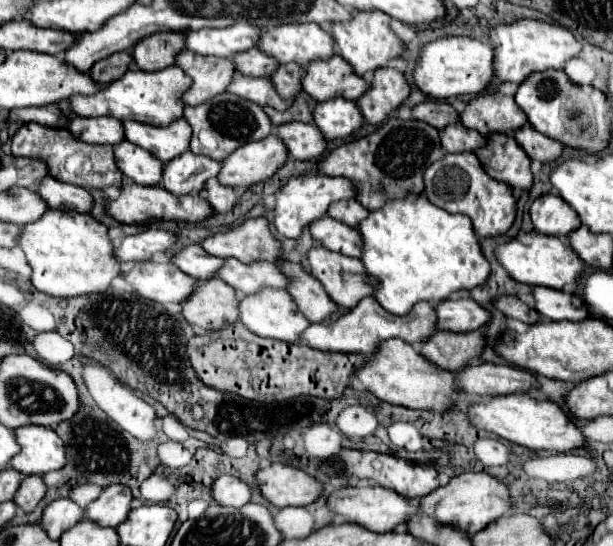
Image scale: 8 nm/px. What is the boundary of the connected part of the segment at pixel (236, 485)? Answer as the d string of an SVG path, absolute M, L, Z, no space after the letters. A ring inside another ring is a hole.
M218 476L212 484L212 500L222 506L244 506L250 502L250 488L234 476Z

